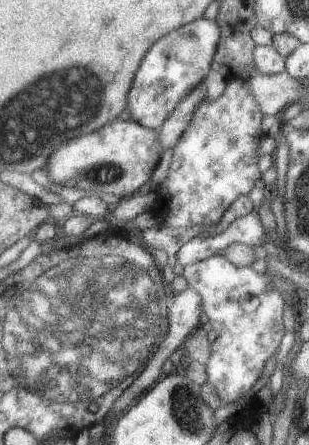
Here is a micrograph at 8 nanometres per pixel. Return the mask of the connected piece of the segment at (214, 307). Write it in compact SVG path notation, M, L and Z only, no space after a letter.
M222 252L186 264L182 275L188 287L201 297L202 311L207 315L211 329L216 334L216 338L211 342L211 354L204 366L207 373L206 381L216 390L222 407L246 395L258 377L261 377L262 366L266 360L276 353L280 339L285 333L282 326L283 295L278 293L267 273L255 272L250 266L236 267L226 259Z

